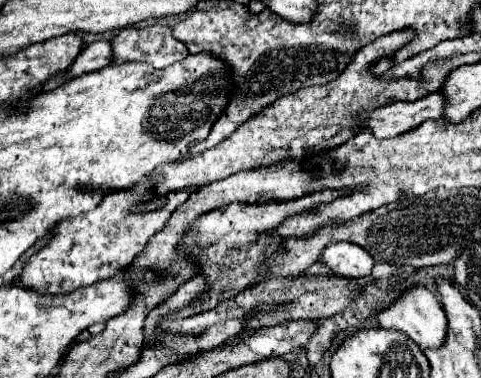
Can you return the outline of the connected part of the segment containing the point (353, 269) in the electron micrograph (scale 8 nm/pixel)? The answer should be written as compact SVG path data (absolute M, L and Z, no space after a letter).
M337 242L325 246L325 250L321 252L321 262L331 270L333 276L341 276L341 278L365 278L371 274L373 268L371 254L361 250L361 246L353 246L351 242Z

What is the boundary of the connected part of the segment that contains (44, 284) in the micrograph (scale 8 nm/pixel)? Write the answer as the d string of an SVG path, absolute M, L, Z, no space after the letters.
M161 176L149 178L147 182L139 184L133 190L111 192L99 202L95 210L79 214L75 218L59 220L49 244L25 260L23 272L15 280L23 288L35 290L37 294L55 296L55 294L69 294L77 288L115 276L119 270L129 266L129 262L145 248L149 236L161 230L161 226L169 220L169 214L173 214L173 210L189 198L189 192L173 192L169 194L163 208L147 214L133 214L131 208L137 206L137 202L147 202L149 198L153 198L151 182L159 180Z

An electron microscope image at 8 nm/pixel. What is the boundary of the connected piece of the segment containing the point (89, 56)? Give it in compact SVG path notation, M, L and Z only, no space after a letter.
M99 40L99 42L93 42L89 44L81 56L75 60L75 64L63 74L63 76L55 76L51 78L45 88L55 88L57 84L63 84L75 76L81 76L81 74L87 74L87 72L95 72L95 70L101 70L105 66L109 66L113 60L113 52L111 52L111 42L109 40Z

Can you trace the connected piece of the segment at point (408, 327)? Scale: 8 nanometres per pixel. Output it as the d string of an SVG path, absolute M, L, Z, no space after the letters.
M425 286L405 288L401 292L401 296L397 298L397 302L389 304L387 308L383 308L377 314L377 322L383 328L395 328L395 330L409 334L409 338L413 338L413 342L417 342L421 346L421 350L441 346L441 342L445 342L445 334L447 334L445 332L447 330L447 318L445 318L445 312L441 310L441 302Z

